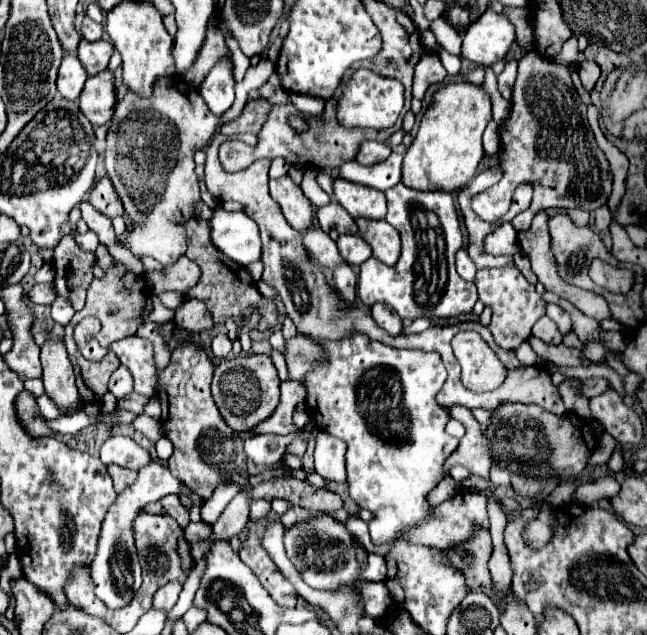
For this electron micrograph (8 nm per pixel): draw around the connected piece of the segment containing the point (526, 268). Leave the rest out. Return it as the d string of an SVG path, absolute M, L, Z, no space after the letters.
M516 253L513 256L513 262L529 282L536 284L538 279L532 272L529 259L525 255L522 253Z

